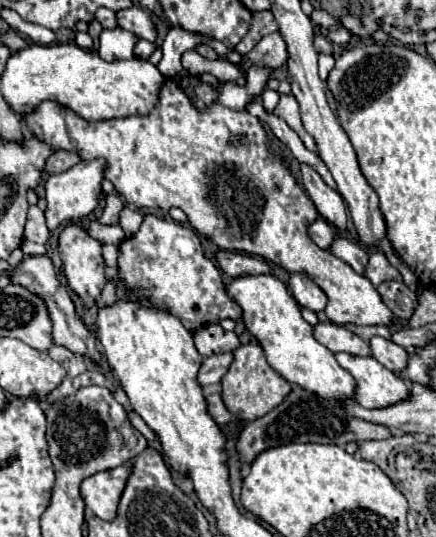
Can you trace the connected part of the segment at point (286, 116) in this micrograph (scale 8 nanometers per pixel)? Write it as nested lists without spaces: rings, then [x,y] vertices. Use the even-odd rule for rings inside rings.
[[[281,94],[281,100],[279,100],[277,108],[273,110],[273,114],[279,116],[279,118],[283,118],[283,120],[285,120],[285,122],[299,134],[299,138],[303,140],[303,144],[305,144],[307,150],[317,152],[317,144],[315,144],[315,140],[307,134],[307,130],[305,130],[303,124],[301,124],[299,104],[297,104],[297,100],[295,100],[293,94]]]

